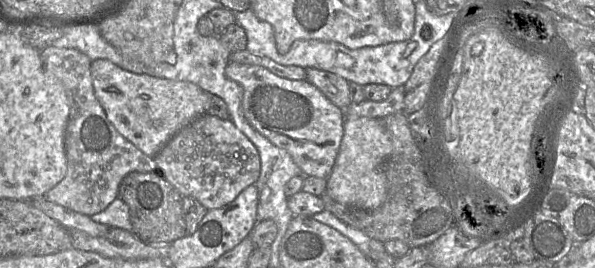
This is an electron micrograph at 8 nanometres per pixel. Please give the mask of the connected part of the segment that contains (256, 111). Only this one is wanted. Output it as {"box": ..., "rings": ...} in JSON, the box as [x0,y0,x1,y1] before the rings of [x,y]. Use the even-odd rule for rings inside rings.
{"box":[225,62,344,179],"rings":[[[235,62],[228,63],[225,75],[242,86],[242,111],[250,125],[287,151],[303,176],[328,179],[344,135],[344,111],[306,79],[281,78],[264,67]]]}

